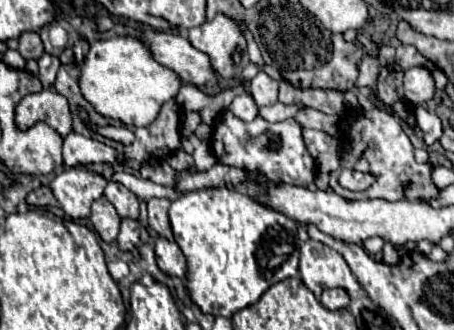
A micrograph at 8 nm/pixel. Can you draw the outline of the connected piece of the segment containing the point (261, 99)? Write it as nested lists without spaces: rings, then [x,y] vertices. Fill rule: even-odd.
[[[259,72],[251,82],[249,82],[249,94],[255,98],[257,106],[269,106],[277,102],[277,88],[279,82],[269,78],[265,72]]]

